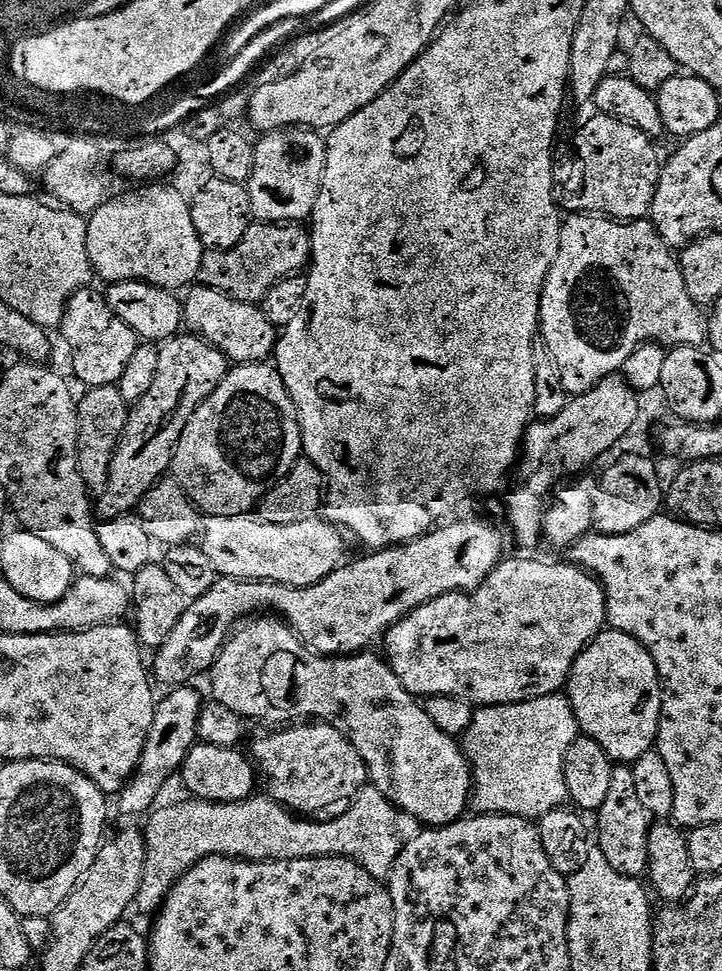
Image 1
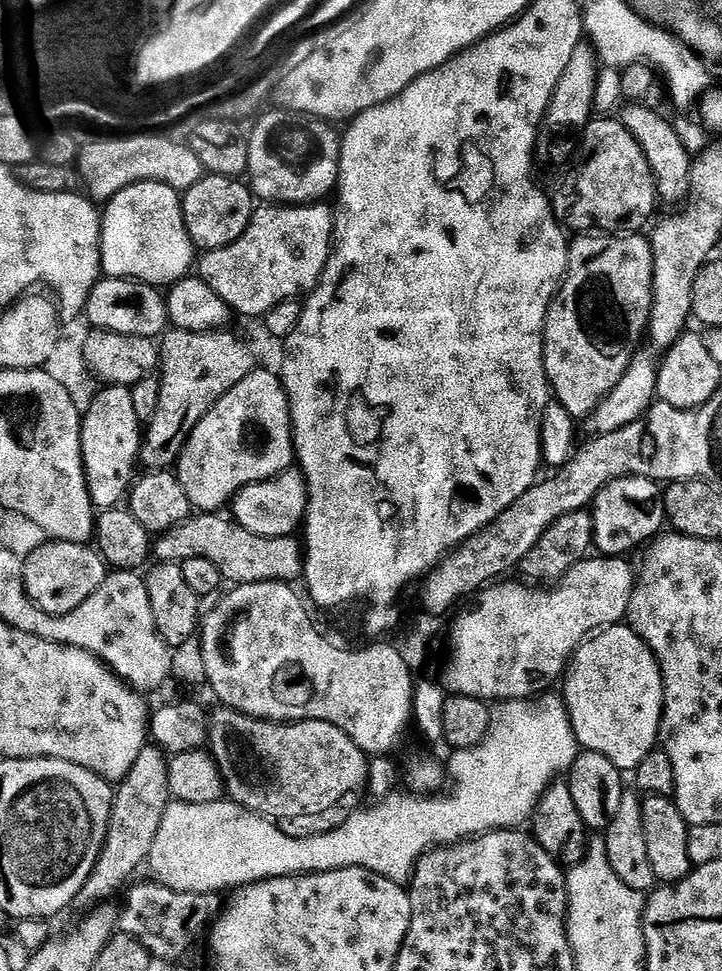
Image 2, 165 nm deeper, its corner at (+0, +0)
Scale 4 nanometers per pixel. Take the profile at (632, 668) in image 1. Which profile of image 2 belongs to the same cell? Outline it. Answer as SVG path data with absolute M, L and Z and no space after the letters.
M613 626L589 636L572 657L564 682L564 705L568 708L568 717L581 749L610 758L610 762L624 774L631 773L646 754L657 751L660 719L664 713L664 679L656 656L631 627Z

